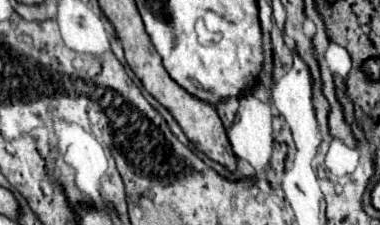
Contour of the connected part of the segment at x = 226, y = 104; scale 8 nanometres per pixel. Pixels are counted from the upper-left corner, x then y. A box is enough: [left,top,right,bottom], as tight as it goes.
[217,97,237,127]

